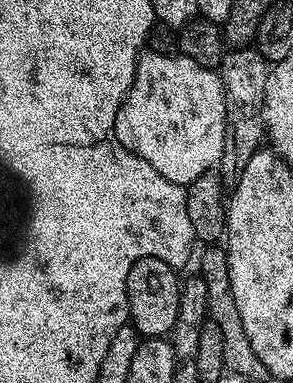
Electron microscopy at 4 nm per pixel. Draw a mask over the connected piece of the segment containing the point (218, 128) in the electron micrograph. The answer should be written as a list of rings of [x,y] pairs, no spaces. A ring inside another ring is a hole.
[[[152,49],[138,58],[133,84],[121,103],[113,132],[127,150],[135,153],[138,159],[147,161],[147,165],[155,169],[155,173],[161,175],[166,183],[185,189],[201,174],[216,168],[223,157],[226,129],[225,90],[221,76],[214,68],[199,65],[182,53],[164,55]]]

